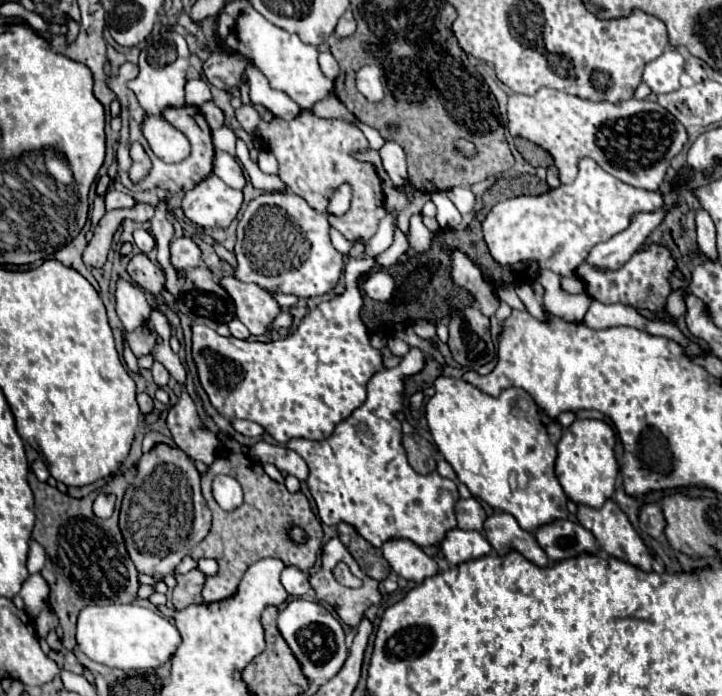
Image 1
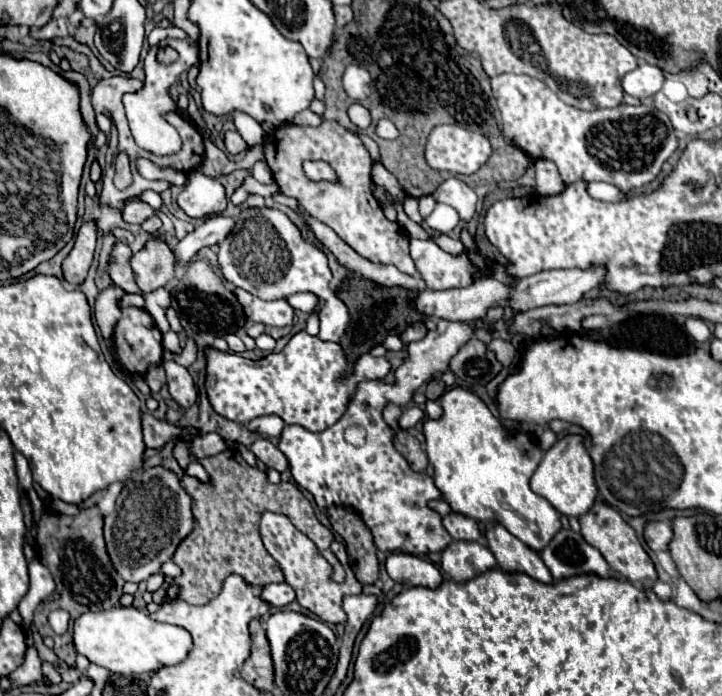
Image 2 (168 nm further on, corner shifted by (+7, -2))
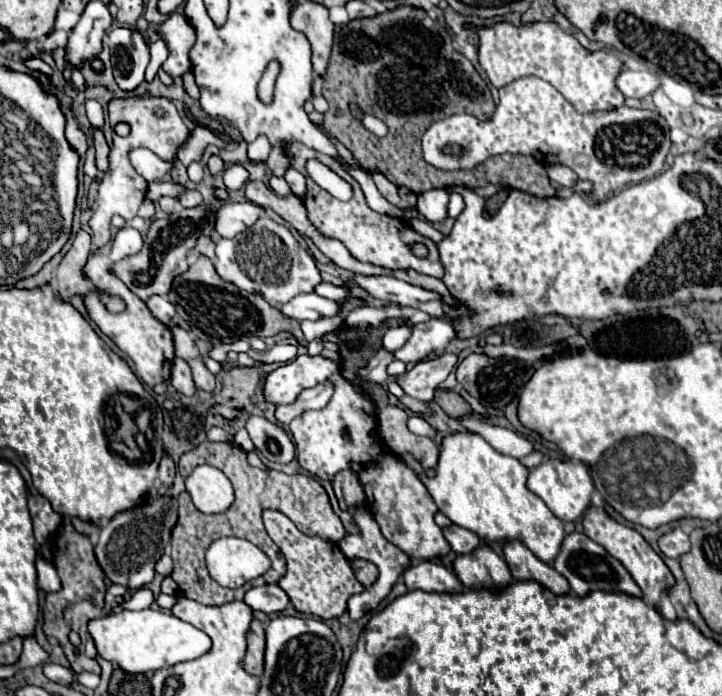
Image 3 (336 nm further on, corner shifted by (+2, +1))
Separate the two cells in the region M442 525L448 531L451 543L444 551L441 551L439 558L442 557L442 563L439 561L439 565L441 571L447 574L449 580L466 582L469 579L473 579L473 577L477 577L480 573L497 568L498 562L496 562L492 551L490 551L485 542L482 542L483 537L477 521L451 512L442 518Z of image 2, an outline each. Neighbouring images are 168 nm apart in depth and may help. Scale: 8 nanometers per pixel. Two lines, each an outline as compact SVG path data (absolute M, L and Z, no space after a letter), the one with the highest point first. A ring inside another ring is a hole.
M451 512L442 518L442 525L448 531L451 540L479 542L483 539L478 522L470 517Z
M451 540L448 547L441 551L439 558L441 557L441 571L455 582L466 582L498 566L492 551L482 541Z

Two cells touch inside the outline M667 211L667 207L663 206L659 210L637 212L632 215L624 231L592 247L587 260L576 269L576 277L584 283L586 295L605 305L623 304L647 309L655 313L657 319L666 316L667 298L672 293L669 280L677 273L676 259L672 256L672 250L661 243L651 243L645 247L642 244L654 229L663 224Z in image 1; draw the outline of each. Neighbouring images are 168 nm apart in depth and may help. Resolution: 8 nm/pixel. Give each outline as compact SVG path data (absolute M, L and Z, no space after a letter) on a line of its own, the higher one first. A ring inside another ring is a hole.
M663 206L659 210L635 213L624 231L592 247L587 262L600 270L622 267L642 247L648 235L663 224L667 211L667 207Z
M651 243L640 247L631 259L618 269L600 270L585 260L577 267L576 277L584 283L585 293L592 300L605 305L623 304L636 309L647 309L660 319L666 316L667 298L672 293L669 280L673 274L677 273L675 263L676 259L672 256L672 250L661 243Z

